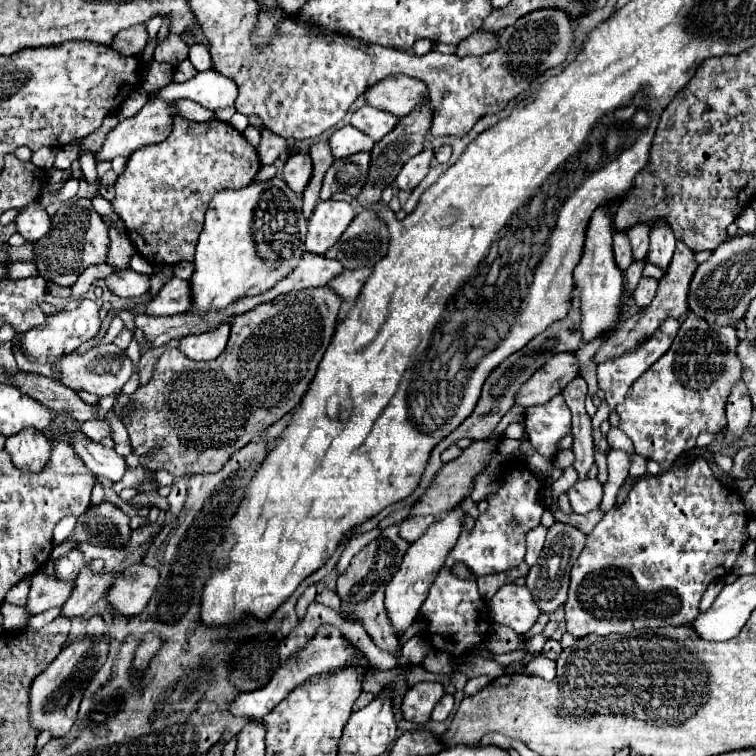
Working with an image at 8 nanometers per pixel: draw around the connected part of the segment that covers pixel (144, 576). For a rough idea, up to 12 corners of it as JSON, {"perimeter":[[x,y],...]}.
{"perimeter":[[132,564],[110,584],[108,600],[136,616],[152,598],[160,574]]}

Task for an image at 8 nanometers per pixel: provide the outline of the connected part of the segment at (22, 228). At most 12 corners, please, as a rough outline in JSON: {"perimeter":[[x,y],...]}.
{"perimeter":[[38,202],[26,206],[16,228],[26,242],[46,236],[50,216]]}

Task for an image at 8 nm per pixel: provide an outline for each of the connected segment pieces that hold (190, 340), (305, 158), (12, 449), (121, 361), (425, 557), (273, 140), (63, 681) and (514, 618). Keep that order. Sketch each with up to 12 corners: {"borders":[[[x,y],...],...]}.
{"borders":[[[230,324],[180,340],[192,360],[212,360],[228,344]],[[292,154],[282,180],[300,194],[312,174],[308,154]],[[36,432],[8,436],[4,450],[24,472],[40,472],[50,442]],[[116,344],[66,356],[62,384],[114,396],[136,366]],[[450,510],[420,536],[386,588],[392,630],[402,636],[462,528]],[[264,128],[260,164],[274,164],[288,148],[286,140]],[[108,636],[62,648],[30,686],[36,732],[68,734]],[[504,584],[490,600],[496,624],[526,634],[540,616],[526,586]]]}

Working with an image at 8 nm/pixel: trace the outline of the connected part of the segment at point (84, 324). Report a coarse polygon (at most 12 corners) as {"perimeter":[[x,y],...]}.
{"perimeter":[[98,306],[52,314],[20,338],[32,362],[52,362],[100,332]]}

